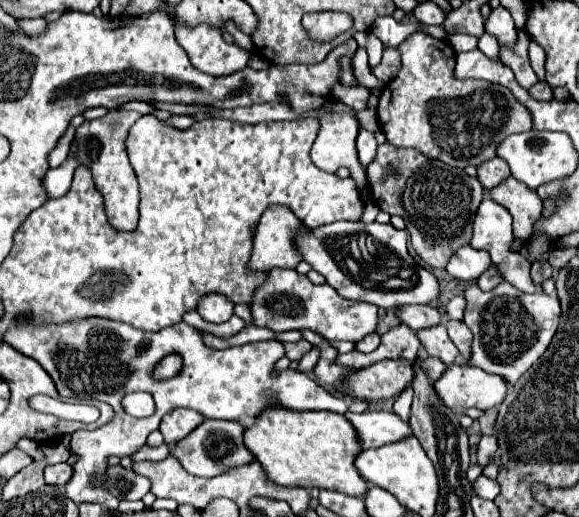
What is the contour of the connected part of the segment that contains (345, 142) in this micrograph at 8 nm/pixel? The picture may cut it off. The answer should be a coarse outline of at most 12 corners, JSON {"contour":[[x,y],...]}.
{"contour":[[348,113],[318,117],[312,161],[326,173],[348,167],[362,189],[358,121]]}

